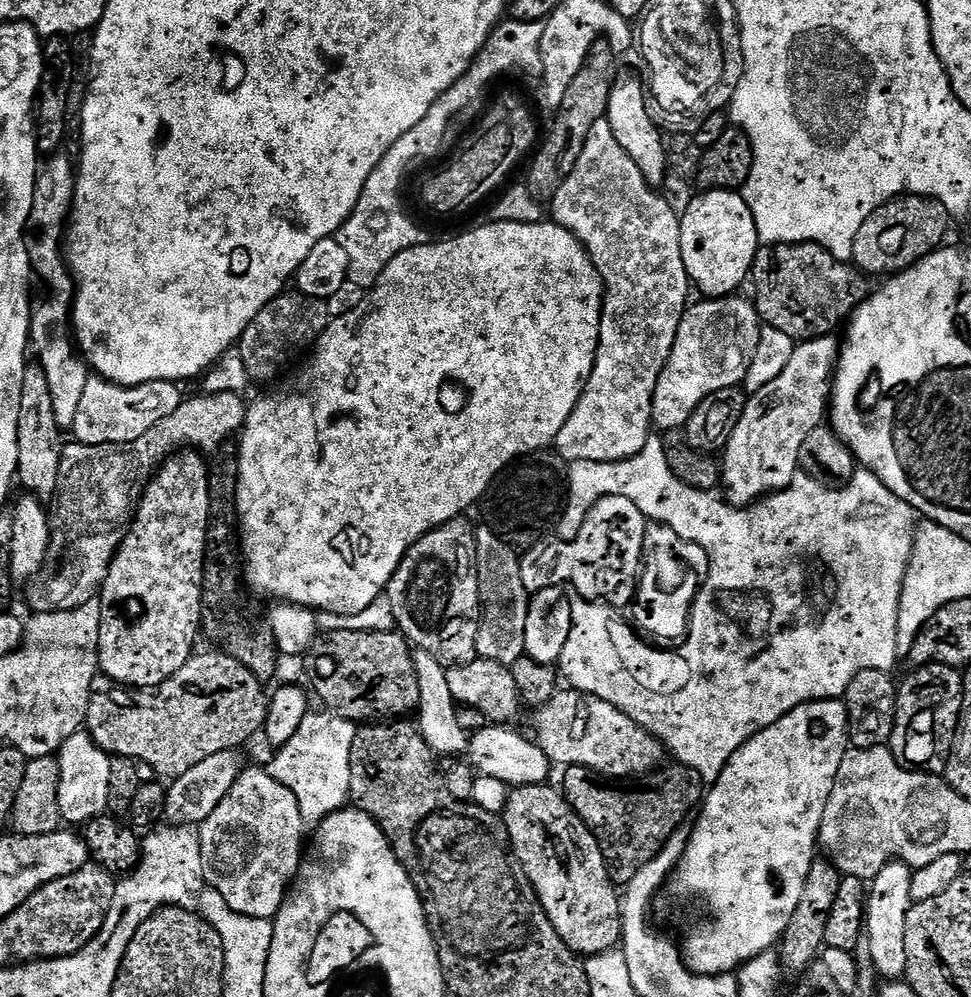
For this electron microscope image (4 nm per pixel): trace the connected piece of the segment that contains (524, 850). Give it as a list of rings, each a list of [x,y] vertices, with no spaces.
[[[545,782],[517,787],[511,791],[502,813],[504,827],[508,830],[508,838],[512,841],[520,867],[524,869],[528,881],[536,887],[538,898],[558,934],[573,952],[584,958],[594,957],[600,952],[615,949],[621,943],[624,934],[622,892],[616,889],[618,884],[610,871],[610,861],[596,833],[572,809],[563,791],[559,787],[551,788],[550,785]]]

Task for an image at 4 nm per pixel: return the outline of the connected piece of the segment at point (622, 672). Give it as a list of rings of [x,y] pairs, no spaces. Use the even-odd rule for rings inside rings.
[[[653,434],[648,437],[648,441],[646,442],[646,446],[642,451],[640,451],[636,455],[632,455],[630,458],[626,460],[617,460],[614,463],[610,464],[599,464],[598,462],[590,462],[589,459],[578,459],[571,461],[569,465],[569,499],[568,503],[565,505],[565,509],[562,511],[560,519],[557,521],[556,524],[556,534],[559,539],[562,539],[566,542],[573,541],[575,536],[578,535],[582,526],[584,524],[584,520],[586,520],[586,516],[590,512],[590,507],[592,503],[594,503],[595,499],[600,497],[604,497],[606,494],[612,495],[622,495],[626,496],[626,498],[630,498],[637,503],[638,509],[641,510],[642,514],[645,516],[648,522],[651,522],[653,525],[659,526],[661,528],[669,528],[672,531],[676,531],[678,534],[678,538],[684,539],[686,542],[690,543],[693,546],[694,550],[697,550],[698,554],[701,554],[702,558],[705,561],[705,573],[701,575],[699,579],[699,588],[697,590],[697,596],[691,599],[689,604],[684,604],[683,600],[680,601],[680,608],[676,608],[676,612],[680,612],[680,624],[672,624],[672,616],[668,616],[668,624],[664,625],[664,633],[652,634],[647,633],[646,640],[649,644],[643,644],[642,641],[639,640],[638,637],[632,633],[633,625],[631,623],[624,624],[621,628],[587,628],[584,625],[584,612],[583,608],[580,606],[574,607],[574,622],[572,623],[572,629],[570,630],[570,638],[566,640],[566,650],[562,650],[562,654],[560,655],[558,661],[558,668],[559,671],[562,673],[563,679],[564,676],[566,679],[569,680],[571,687],[578,692],[588,692],[591,696],[597,696],[598,698],[602,698],[606,702],[610,702],[614,707],[618,710],[622,710],[626,713],[627,716],[630,718],[634,718],[634,722],[638,722],[641,726],[647,729],[648,732],[652,732],[655,736],[659,737],[659,739],[664,742],[665,747],[674,755],[675,759],[679,761],[681,764],[687,764],[689,768],[693,768],[694,770],[698,770],[698,774],[704,781],[706,782],[714,782],[715,780],[720,777],[722,774],[722,770],[725,766],[728,765],[730,762],[730,758],[740,747],[742,747],[747,740],[750,739],[752,736],[757,736],[759,732],[762,730],[766,730],[770,726],[774,726],[774,722],[778,722],[783,718],[786,714],[790,714],[790,710],[794,710],[798,706],[802,706],[803,704],[809,704],[811,700],[834,700],[840,697],[843,697],[845,693],[848,691],[848,687],[850,686],[850,682],[854,682],[854,678],[861,672],[862,670],[866,670],[867,668],[873,668],[874,670],[882,670],[886,673],[891,673],[893,671],[892,667],[896,664],[896,659],[901,659],[902,656],[902,649],[900,647],[900,643],[898,642],[898,616],[900,614],[900,599],[902,598],[902,592],[904,590],[904,579],[908,574],[908,564],[912,561],[912,551],[914,550],[914,546],[916,545],[916,534],[918,531],[918,513],[915,508],[912,507],[908,501],[903,500],[898,496],[898,494],[894,493],[876,476],[876,473],[871,470],[857,470],[851,480],[847,481],[843,486],[834,486],[838,488],[827,488],[826,485],[823,484],[820,480],[815,480],[812,476],[804,476],[804,474],[797,475],[796,479],[793,481],[788,488],[784,488],[778,492],[773,492],[771,495],[764,496],[759,502],[752,504],[749,507],[736,507],[735,505],[728,502],[727,499],[719,491],[716,490],[705,490],[702,488],[694,488],[691,484],[685,483],[684,480],[677,474],[675,467],[671,466],[670,460],[668,458],[668,452],[664,449],[664,444],[658,438],[659,435]],[[792,532],[808,532],[810,534],[810,538],[808,538],[808,542],[810,542],[810,552],[804,556],[800,556],[800,552],[792,552]],[[832,560],[846,560],[846,572],[839,572],[838,569],[832,568]],[[684,620],[691,621],[692,627],[688,627],[688,624],[684,624]]]

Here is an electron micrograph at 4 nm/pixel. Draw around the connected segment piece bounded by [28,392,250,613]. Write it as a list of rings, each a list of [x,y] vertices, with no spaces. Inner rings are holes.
[[[241,393],[199,395],[189,395],[170,418],[164,418],[154,430],[148,430],[134,442],[102,446],[71,442],[63,445],[58,485],[60,501],[56,504],[56,512],[54,508],[54,516],[68,543],[68,561],[60,572],[60,581],[50,585],[48,592],[29,594],[33,613],[74,610],[79,604],[89,603],[90,598],[104,587],[112,560],[128,537],[140,499],[160,465],[185,449],[199,450],[204,454],[216,452],[243,429],[248,421],[250,404],[243,400],[245,397]]]

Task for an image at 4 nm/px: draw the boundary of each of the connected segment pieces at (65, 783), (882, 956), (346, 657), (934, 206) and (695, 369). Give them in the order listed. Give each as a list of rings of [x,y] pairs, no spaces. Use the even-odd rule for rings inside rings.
[[[87,731],[75,732],[58,753],[60,762],[60,814],[72,824],[87,825],[89,820],[96,820],[109,811],[108,803],[113,803],[112,762],[113,757],[92,740]]]
[[[891,860],[870,882],[866,938],[870,942],[870,954],[877,973],[884,976],[903,977],[908,971],[906,958],[906,918],[913,906],[912,873],[903,860]]]
[[[338,630],[330,632],[315,645],[310,659],[312,659],[312,672],[316,675],[317,694],[328,703],[325,705],[331,711],[346,717],[347,720],[392,722],[397,718],[407,717],[404,716],[407,712],[417,711],[420,703],[420,683],[416,680],[414,652],[409,641],[399,631]]]
[[[901,194],[874,210],[874,214],[862,222],[858,238],[854,238],[852,260],[857,268],[873,277],[887,278],[905,272],[947,241],[944,239],[948,236],[948,220],[950,221],[950,213],[940,200],[934,200],[930,196]]]
[[[739,294],[701,301],[701,304],[693,303],[684,309],[672,353],[660,375],[652,407],[652,423],[657,429],[683,429],[702,401],[715,392],[723,392],[720,384],[724,384],[724,380],[728,380],[730,390],[745,383],[747,372],[724,372],[728,364],[720,364],[720,356],[724,356],[724,352],[732,352],[732,344],[740,344],[736,352],[744,352],[744,368],[749,372],[752,367],[748,365],[748,360],[755,363],[758,359],[752,352],[760,354],[762,321],[760,309],[753,301],[751,304],[743,300]],[[740,336],[744,336],[744,340],[740,340]]]

